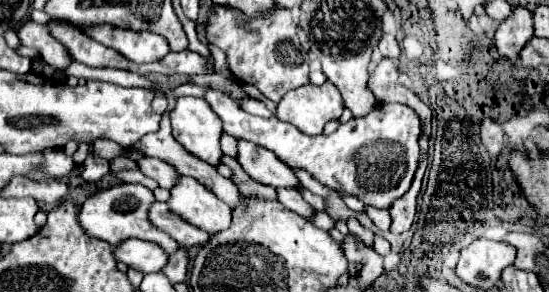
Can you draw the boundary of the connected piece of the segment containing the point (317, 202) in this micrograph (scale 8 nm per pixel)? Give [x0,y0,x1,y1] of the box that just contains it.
[301,188,325,212]

